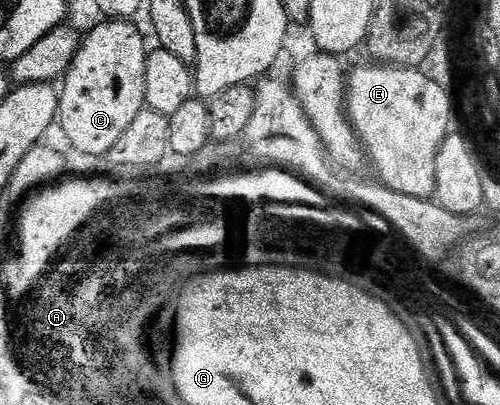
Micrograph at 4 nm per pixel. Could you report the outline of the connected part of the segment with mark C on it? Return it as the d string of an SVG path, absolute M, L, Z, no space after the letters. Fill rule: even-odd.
M102 21L99 27L91 29L78 44L78 52L72 65L60 83L58 97L57 126L62 126L62 135L82 155L104 157L116 145L118 138L132 125L136 113L146 107L144 93L144 69L148 48L143 39L143 32L134 28L130 21Z

